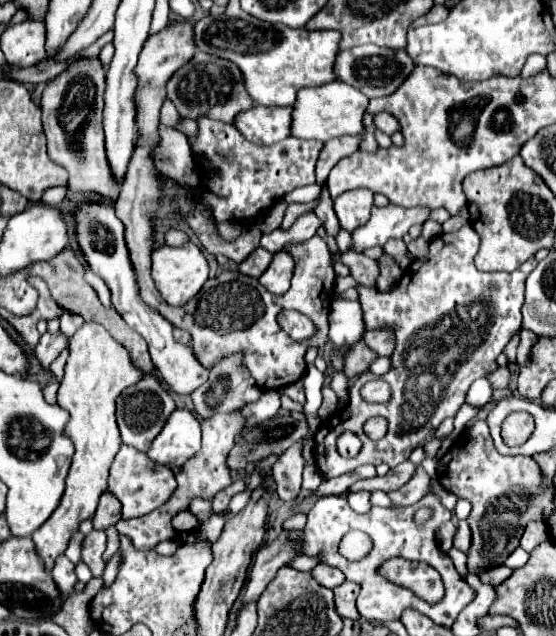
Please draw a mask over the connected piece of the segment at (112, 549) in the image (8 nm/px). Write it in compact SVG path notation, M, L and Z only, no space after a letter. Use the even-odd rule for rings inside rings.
M111 526L106 530L107 534L107 547L106 551L103 553L103 560L105 563L117 552L120 547L120 541L118 531L115 526Z

